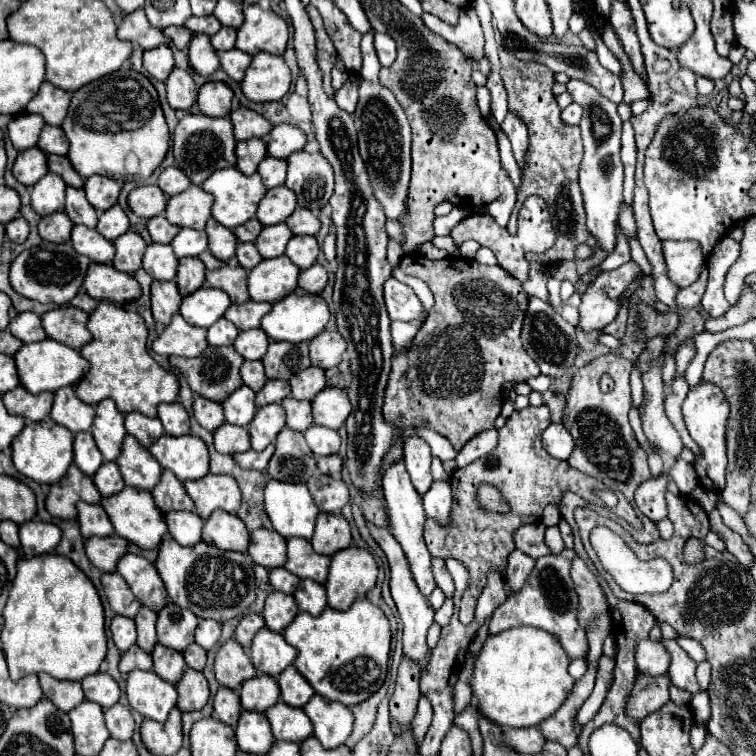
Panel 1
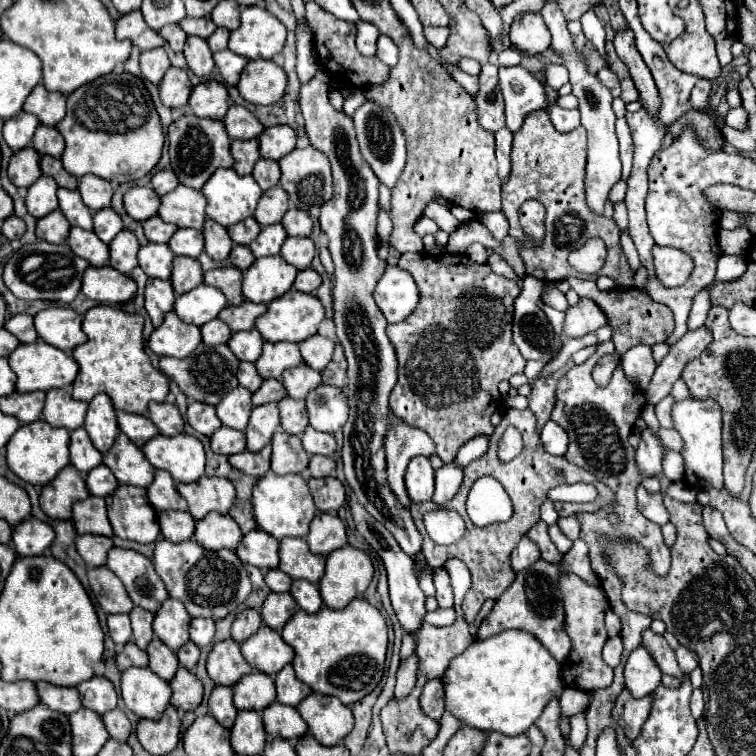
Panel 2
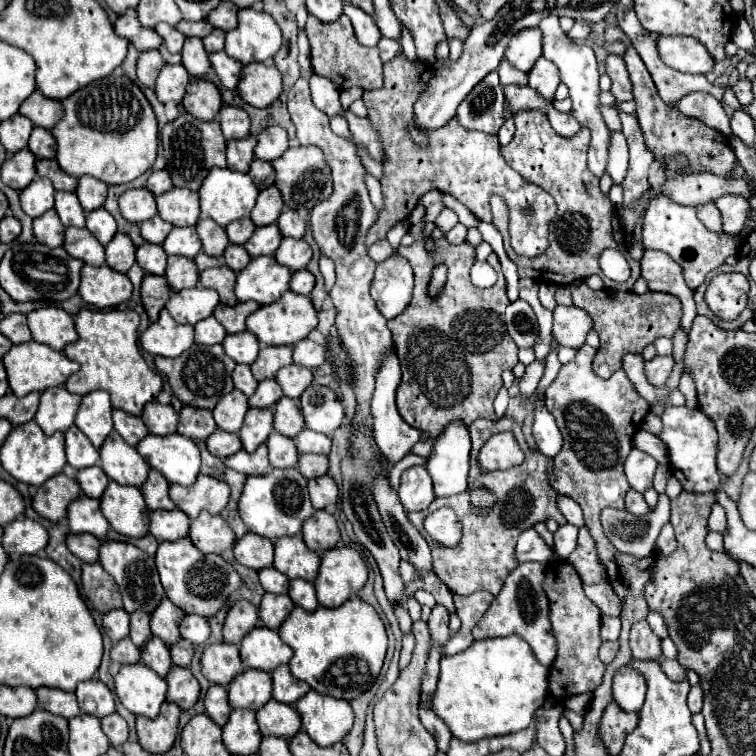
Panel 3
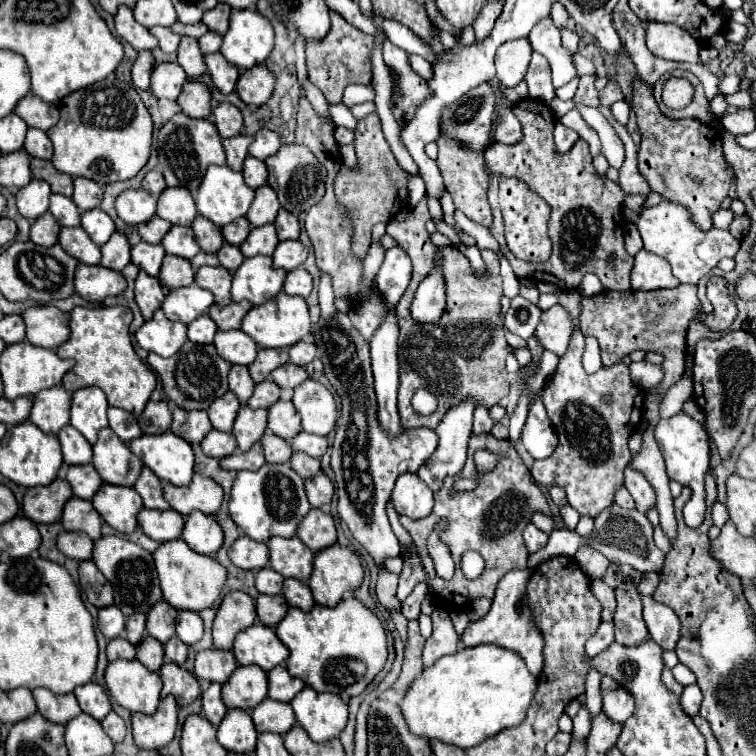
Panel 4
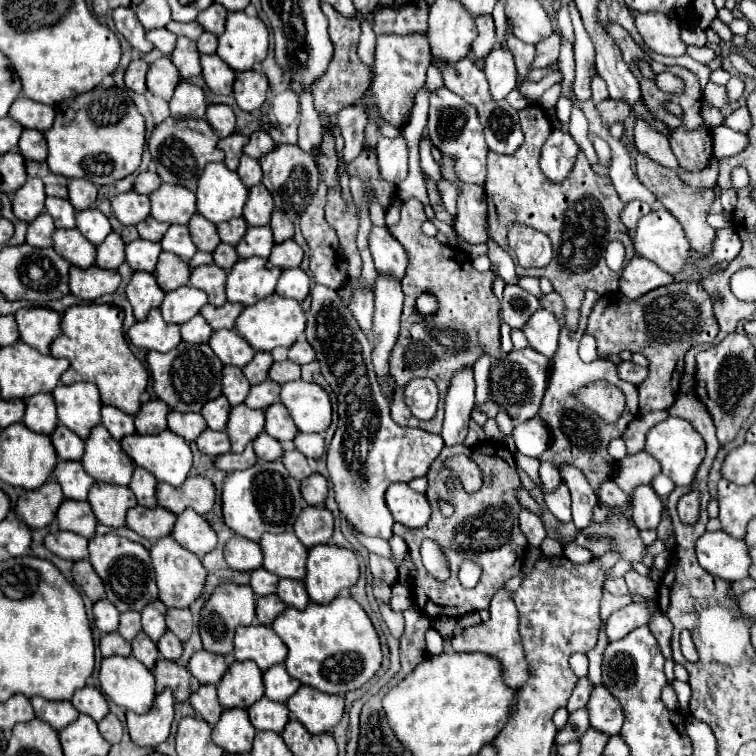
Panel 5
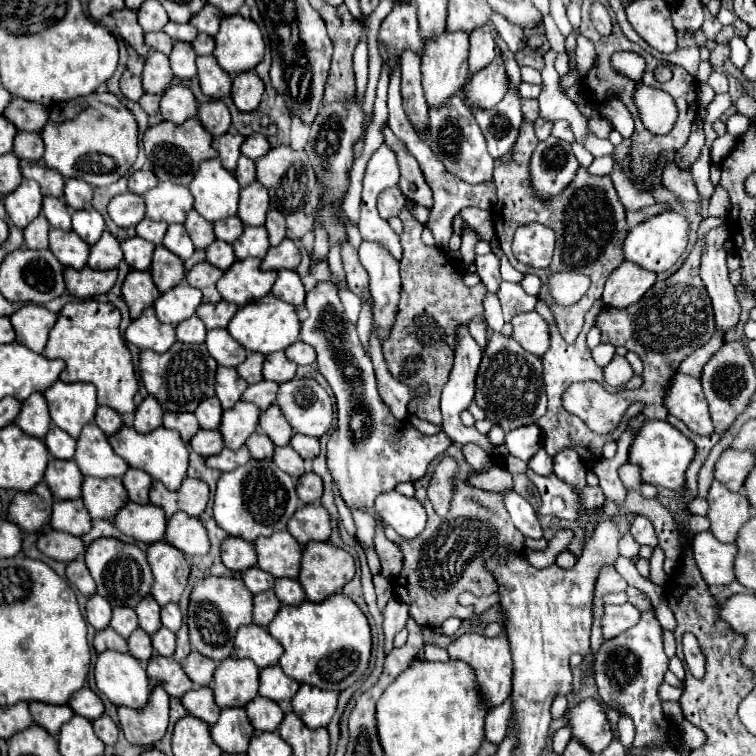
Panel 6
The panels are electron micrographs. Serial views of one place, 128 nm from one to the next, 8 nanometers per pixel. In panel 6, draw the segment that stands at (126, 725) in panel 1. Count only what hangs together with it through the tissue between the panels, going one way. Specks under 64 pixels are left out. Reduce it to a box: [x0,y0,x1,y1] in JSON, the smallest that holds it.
[92,714,118,746]

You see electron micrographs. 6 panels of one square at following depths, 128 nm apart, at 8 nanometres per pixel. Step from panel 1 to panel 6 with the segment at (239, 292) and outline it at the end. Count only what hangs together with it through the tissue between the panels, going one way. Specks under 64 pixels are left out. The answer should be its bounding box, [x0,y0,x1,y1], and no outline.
[186,262,224,304]

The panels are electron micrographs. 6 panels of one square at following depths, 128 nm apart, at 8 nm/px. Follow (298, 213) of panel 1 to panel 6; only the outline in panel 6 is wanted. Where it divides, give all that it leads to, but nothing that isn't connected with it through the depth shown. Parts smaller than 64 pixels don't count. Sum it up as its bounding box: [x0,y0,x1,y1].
[266,210,286,246]

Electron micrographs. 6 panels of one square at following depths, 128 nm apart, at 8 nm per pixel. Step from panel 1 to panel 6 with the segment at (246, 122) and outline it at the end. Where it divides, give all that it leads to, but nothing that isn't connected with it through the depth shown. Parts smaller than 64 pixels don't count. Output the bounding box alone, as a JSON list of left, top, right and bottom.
[198,100,232,136]

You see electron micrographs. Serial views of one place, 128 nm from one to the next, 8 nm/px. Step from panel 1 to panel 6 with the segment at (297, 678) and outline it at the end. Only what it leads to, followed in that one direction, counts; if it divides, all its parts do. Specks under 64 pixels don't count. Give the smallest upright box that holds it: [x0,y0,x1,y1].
[260,664,300,704]

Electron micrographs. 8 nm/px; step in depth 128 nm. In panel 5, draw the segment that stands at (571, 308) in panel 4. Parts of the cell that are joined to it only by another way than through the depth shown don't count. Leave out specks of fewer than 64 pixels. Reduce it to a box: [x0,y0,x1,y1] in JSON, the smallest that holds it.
[538,290,638,490]

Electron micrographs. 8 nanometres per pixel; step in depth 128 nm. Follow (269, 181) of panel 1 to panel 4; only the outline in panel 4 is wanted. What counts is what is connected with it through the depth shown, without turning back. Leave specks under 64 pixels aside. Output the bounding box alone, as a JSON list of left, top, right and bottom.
[242,156,268,190]

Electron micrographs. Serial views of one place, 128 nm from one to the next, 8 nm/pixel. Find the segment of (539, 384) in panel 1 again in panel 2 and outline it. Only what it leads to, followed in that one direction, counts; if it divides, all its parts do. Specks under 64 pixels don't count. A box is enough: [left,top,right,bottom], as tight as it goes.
[524,360,544,384]

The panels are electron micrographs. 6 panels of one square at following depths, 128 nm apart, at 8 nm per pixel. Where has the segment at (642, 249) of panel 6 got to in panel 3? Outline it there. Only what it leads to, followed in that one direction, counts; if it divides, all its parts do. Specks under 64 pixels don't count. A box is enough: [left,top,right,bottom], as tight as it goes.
[642,196,738,290]

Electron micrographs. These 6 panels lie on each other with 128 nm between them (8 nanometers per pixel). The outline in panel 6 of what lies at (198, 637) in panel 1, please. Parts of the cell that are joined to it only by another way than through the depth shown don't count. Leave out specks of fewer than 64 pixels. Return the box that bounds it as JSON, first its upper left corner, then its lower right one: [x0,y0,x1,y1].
[160,604,182,632]

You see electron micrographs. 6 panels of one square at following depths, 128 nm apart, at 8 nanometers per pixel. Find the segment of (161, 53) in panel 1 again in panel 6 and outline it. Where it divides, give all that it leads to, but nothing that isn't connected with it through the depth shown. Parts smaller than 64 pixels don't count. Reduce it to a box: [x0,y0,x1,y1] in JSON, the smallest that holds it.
[120,70,144,100]

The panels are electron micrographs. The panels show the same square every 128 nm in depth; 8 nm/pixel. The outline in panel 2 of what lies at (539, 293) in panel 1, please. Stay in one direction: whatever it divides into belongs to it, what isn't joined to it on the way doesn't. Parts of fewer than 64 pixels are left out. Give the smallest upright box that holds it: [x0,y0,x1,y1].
[487,253,518,282]

